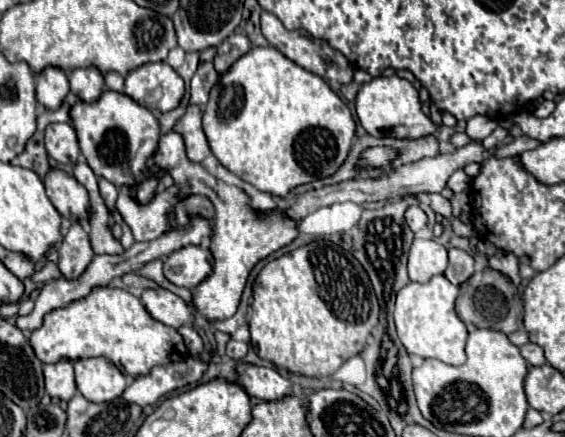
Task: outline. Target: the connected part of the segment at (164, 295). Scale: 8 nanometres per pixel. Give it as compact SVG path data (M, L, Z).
M164 288L144 290L142 304L146 306L148 314L158 322L180 328L180 326L194 326L194 310L176 294Z

